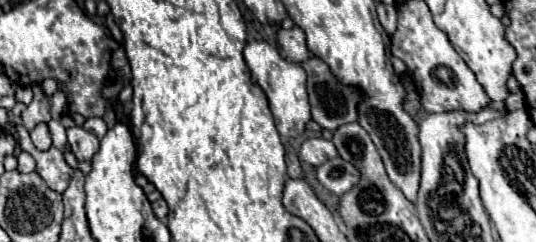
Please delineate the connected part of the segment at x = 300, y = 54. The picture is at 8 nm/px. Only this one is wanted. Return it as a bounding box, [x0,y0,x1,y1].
[278,26,312,62]

